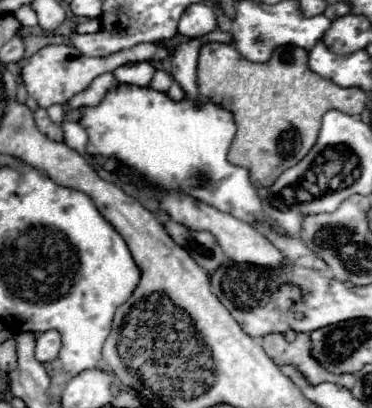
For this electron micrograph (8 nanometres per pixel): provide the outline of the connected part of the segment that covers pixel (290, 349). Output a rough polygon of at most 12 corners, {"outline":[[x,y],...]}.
{"outline":[[307,333],[267,335],[259,345],[277,365],[295,365],[311,383],[351,389],[355,375],[331,375],[311,359]]}

